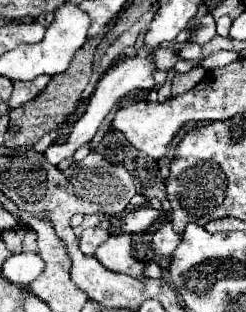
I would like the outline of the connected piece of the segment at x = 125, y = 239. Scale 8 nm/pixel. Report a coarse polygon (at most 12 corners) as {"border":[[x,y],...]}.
{"border":[[130,235],[108,237],[94,257],[106,269],[142,281],[146,263],[130,255]]}

